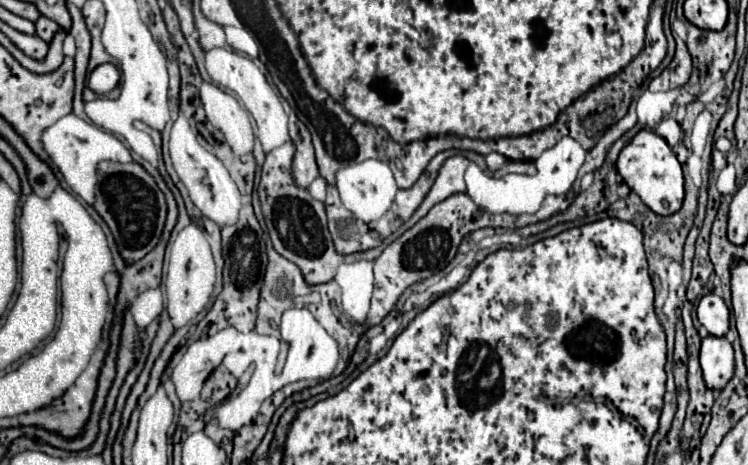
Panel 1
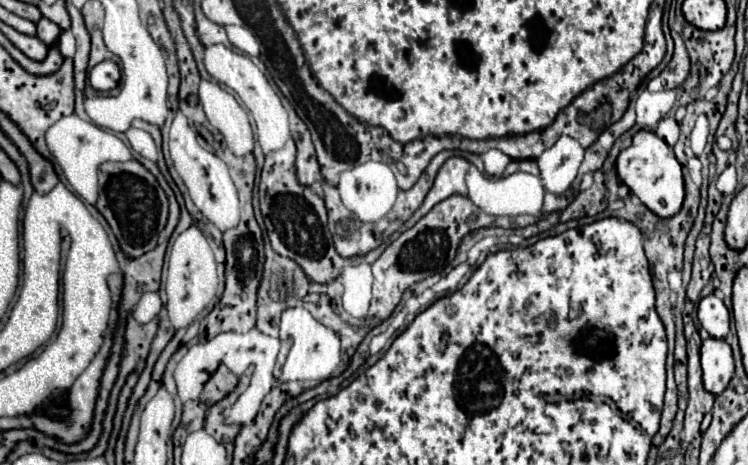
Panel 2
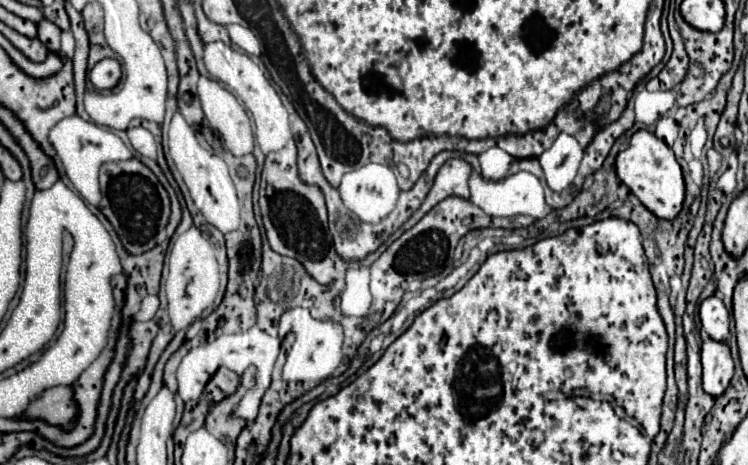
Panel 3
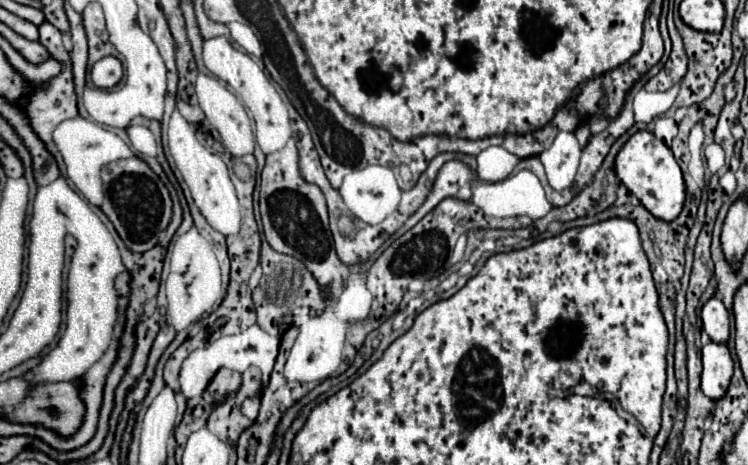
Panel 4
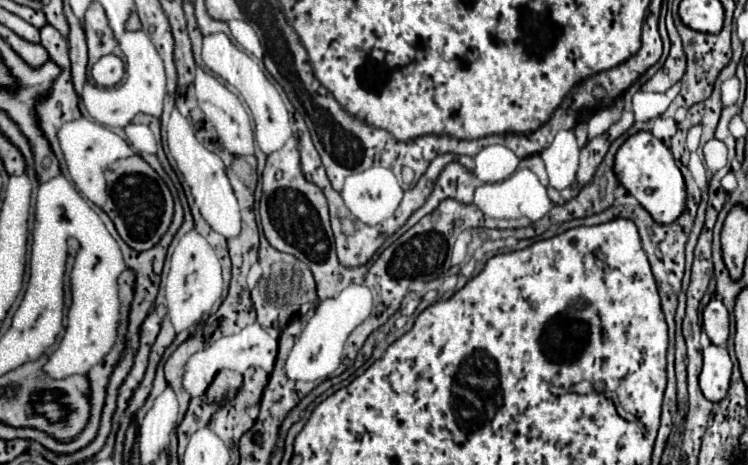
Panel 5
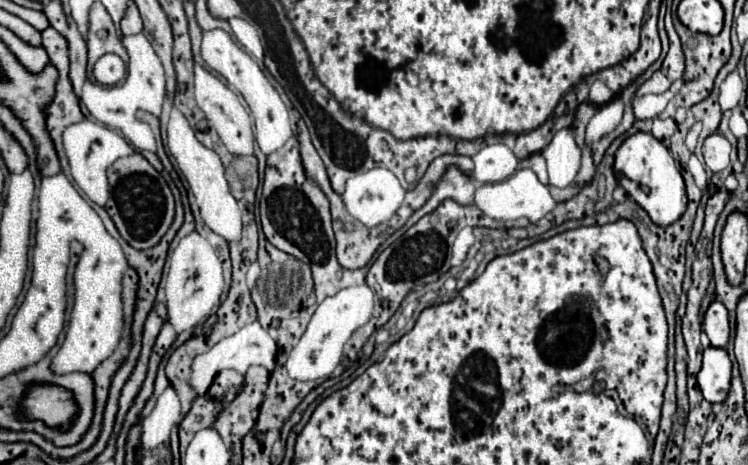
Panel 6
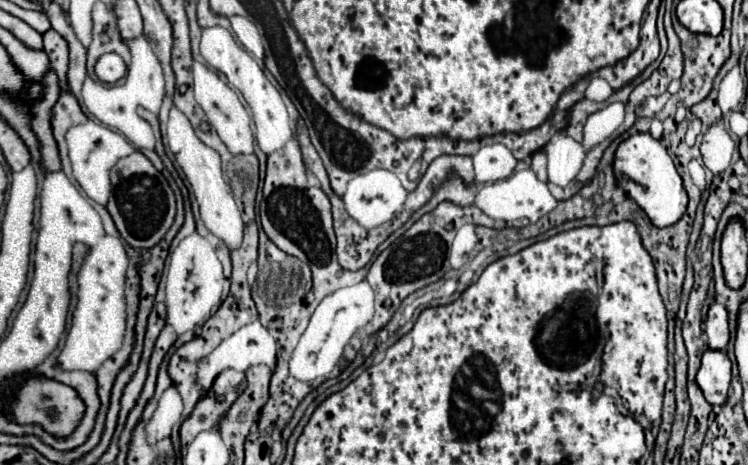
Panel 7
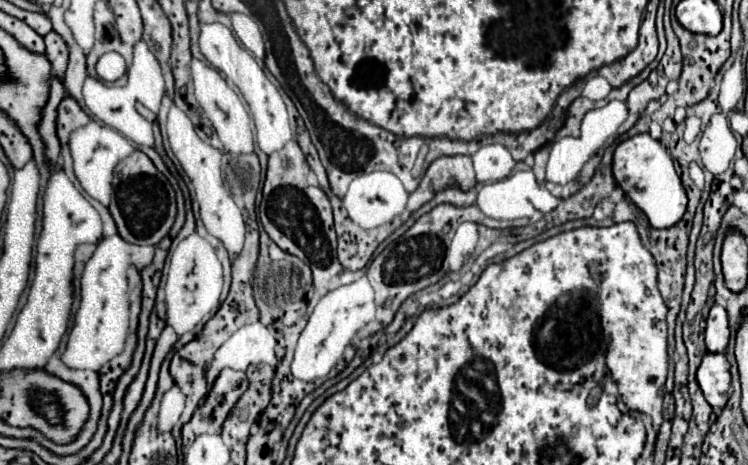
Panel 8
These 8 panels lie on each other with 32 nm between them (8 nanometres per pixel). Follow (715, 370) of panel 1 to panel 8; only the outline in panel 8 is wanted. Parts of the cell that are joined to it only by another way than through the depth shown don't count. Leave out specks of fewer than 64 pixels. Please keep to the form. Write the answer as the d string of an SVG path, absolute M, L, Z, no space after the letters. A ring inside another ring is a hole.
M708 352L702 358L696 380L704 392L704 398L712 408L724 408L730 390L730 362L720 352Z

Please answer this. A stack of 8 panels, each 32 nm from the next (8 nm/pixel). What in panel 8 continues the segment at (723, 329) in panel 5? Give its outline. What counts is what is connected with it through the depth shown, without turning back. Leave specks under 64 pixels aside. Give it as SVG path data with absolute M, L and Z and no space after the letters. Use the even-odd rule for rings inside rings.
M714 304L710 308L710 314L706 318L706 348L710 352L724 352L730 340L730 330L728 330L728 314L722 306Z

